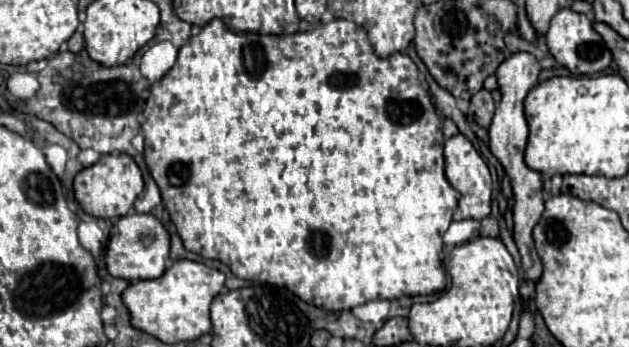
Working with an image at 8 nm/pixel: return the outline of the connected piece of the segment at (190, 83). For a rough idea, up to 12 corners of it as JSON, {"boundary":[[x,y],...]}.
{"boundary":[[214,18],[152,84],[186,250],[334,312],[446,288],[410,56]]}

